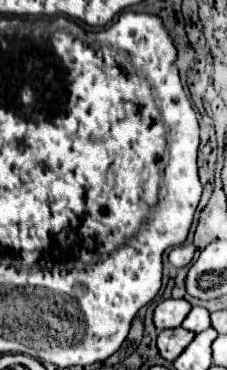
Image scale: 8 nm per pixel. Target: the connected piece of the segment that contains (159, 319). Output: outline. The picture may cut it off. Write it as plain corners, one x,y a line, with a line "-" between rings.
165,299
159,303
153,311
153,323
157,331
163,329
175,329
183,323
187,313
191,311
191,305
185,299

